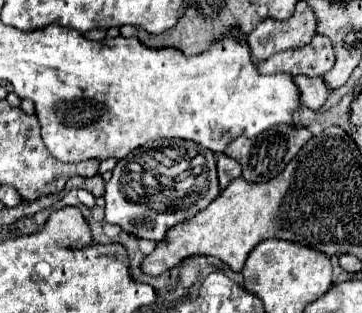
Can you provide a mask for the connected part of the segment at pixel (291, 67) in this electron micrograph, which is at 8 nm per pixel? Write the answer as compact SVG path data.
M316 34L304 48L292 48L270 56L258 64L260 74L286 72L290 76L324 76L334 66L334 48L328 36Z

